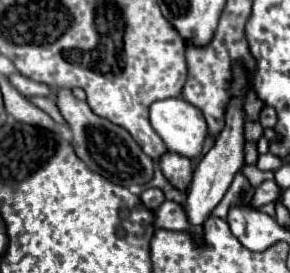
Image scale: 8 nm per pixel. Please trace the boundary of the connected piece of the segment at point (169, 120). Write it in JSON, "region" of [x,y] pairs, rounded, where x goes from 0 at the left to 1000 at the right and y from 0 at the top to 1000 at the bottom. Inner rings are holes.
{"region":[[[583,359],[521,381],[521,462],[576,549],[638,579],[679,579],[714,505],[714,454],[686,396],[631,359]]]}

